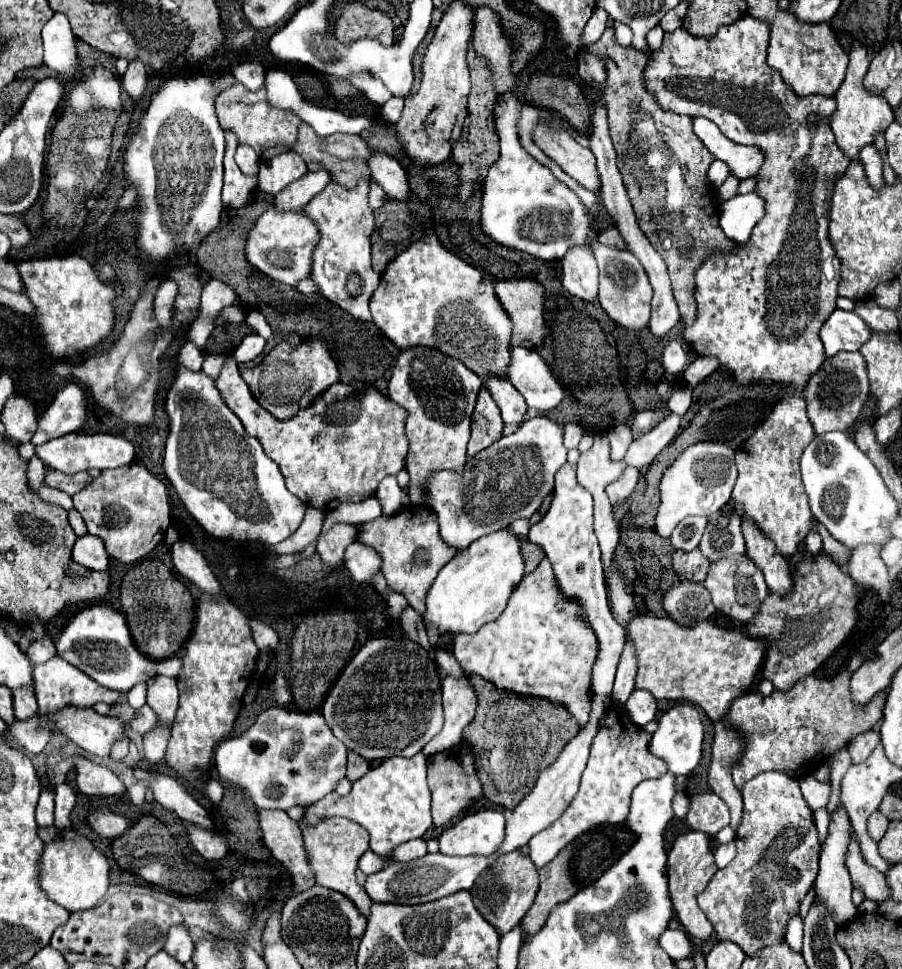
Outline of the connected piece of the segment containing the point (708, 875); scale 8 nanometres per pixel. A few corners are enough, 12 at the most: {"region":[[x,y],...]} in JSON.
{"region":[[680,835],[668,851],[670,899],[694,939],[712,925],[696,897],[718,871],[710,837]]}

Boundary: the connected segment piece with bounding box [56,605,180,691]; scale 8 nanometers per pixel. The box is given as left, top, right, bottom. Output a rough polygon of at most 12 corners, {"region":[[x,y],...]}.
{"region":[[108,605],[78,611],[56,637],[64,661],[130,691],[176,677],[178,657],[152,661]]}

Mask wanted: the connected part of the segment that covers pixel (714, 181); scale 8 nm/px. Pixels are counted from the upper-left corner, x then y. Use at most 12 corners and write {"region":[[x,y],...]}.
{"region":[[718,161],[706,173],[708,183],[714,189],[724,183],[730,169]]}

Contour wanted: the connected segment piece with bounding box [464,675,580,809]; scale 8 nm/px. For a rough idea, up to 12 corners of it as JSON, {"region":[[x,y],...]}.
{"region":[[470,675],[464,729],[484,797],[514,809],[538,779],[550,731],[578,721],[548,699]]}

